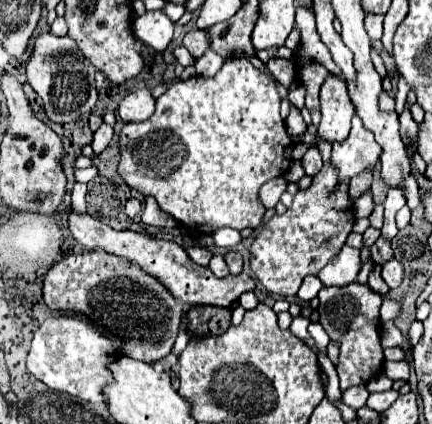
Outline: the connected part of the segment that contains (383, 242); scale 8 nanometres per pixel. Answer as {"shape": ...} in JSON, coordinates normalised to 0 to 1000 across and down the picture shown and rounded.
{"shape":[[[877,554],[877,564],[873,564],[868,578],[859,583],[859,606],[863,606],[863,616],[877,620],[877,625],[887,625],[896,611],[905,611],[905,606],[910,606],[910,587],[905,587],[905,578],[900,578],[900,564],[891,564],[887,554]]]}

